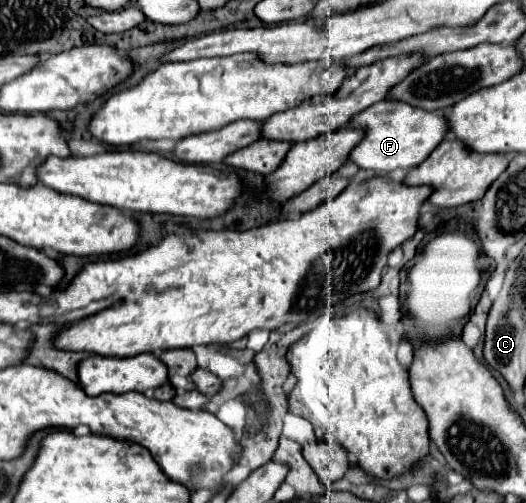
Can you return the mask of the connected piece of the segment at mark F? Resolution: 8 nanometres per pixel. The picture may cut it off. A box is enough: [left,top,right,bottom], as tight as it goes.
[349,99,449,173]

